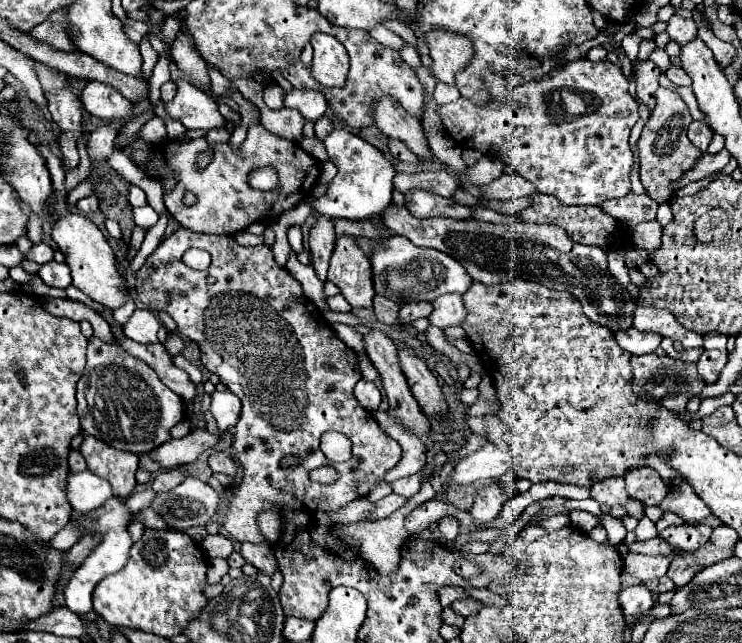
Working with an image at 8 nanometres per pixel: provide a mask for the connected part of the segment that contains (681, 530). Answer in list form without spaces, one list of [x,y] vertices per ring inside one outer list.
[[[681,523],[681,525],[671,525],[667,527],[663,533],[661,533],[661,539],[665,539],[669,545],[675,545],[677,549],[683,549],[683,551],[695,551],[699,549],[701,545],[707,543],[707,539],[711,537],[711,527],[709,525],[703,525],[703,523],[697,523],[697,525],[687,525],[687,523]]]

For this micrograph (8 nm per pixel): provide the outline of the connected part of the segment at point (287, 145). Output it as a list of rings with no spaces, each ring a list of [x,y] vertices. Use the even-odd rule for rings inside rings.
[[[261,123],[249,125],[247,139],[239,145],[239,149],[231,147],[231,143],[217,143],[215,145],[215,157],[211,165],[207,165],[203,171],[195,169],[195,157],[199,151],[209,149],[209,141],[189,139],[189,143],[179,143],[177,139],[165,139],[163,143],[151,145],[149,157],[137,163],[137,167],[153,179],[169,179],[173,177],[177,183],[171,191],[165,191],[165,205],[169,213],[179,221],[181,227],[187,227],[191,231],[199,233],[215,233],[215,235],[231,235],[237,231],[247,229],[251,223],[257,221],[275,221],[285,211],[293,209],[297,203],[303,201],[305,193],[317,183],[321,169],[319,161],[301,149],[297,143],[297,167],[295,167],[295,141],[277,137],[269,133]],[[271,165],[277,169],[281,185],[275,191],[255,191],[247,183],[247,175],[251,169]],[[185,191],[193,191],[197,195],[197,203],[193,207],[183,205]]]

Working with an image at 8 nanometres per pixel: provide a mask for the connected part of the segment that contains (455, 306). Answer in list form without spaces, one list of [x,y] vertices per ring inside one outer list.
[[[453,293],[453,295],[441,295],[433,301],[435,311],[429,315],[431,325],[439,327],[439,329],[447,329],[447,327],[455,327],[461,325],[465,319],[465,305],[463,305],[463,297]]]

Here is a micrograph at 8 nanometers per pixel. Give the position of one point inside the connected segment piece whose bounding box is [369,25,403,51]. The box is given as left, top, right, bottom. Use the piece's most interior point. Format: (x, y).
(383, 35)

